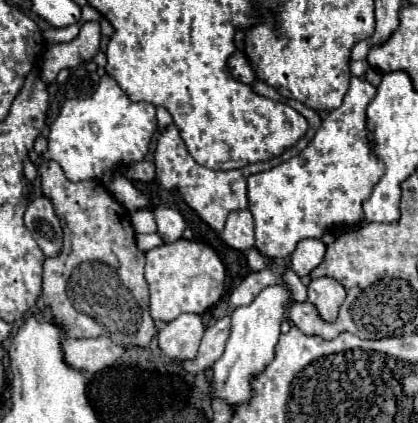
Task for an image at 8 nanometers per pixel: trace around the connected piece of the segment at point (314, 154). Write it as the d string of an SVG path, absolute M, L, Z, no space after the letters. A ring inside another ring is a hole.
M350 78L350 88L344 96L344 102L340 108L332 110L316 130L314 138L302 150L298 156L282 162L280 166L252 174L248 178L248 202L250 202L250 212L256 222L256 248L260 254L268 258L286 258L294 252L296 244L304 238L322 238L322 234L334 230L334 228L344 228L348 222L357 225L364 220L362 204L370 198L374 184L378 178L384 174L384 164L380 158L376 158L376 152L372 148L372 142L368 138L366 130L366 114L364 110L368 108L368 102L376 96L376 88L364 80L364 78Z

